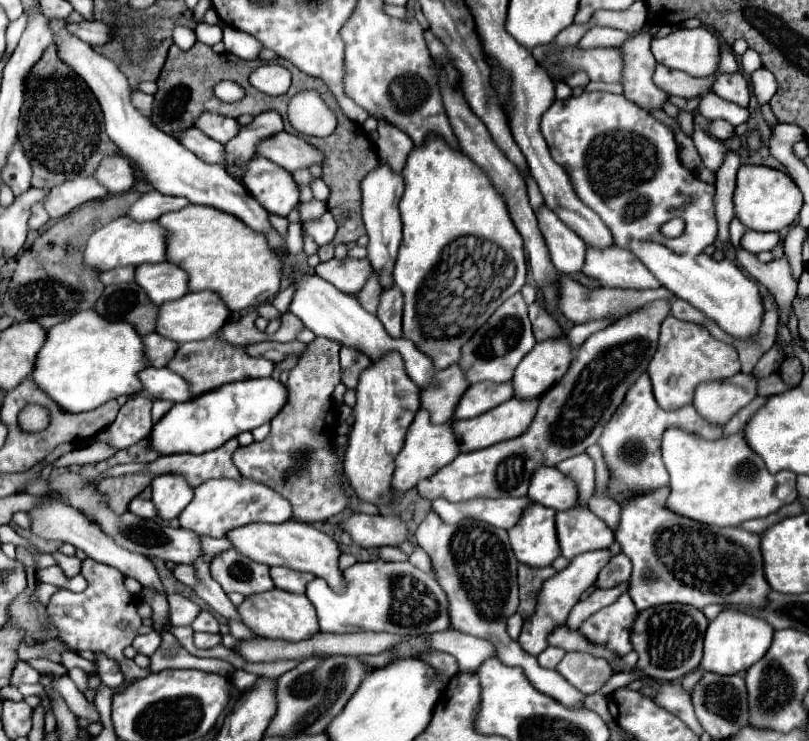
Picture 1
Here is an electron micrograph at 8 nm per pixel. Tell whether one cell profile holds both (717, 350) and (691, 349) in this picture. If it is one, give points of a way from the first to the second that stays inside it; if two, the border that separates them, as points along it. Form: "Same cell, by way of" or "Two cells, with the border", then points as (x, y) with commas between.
Same cell, by way of (708, 364)

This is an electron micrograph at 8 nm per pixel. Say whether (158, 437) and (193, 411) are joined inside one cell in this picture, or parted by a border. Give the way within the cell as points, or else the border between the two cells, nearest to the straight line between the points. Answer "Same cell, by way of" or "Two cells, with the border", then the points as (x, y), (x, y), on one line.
Same cell, by way of (174, 427)

